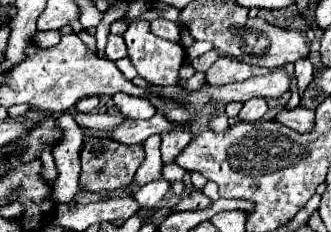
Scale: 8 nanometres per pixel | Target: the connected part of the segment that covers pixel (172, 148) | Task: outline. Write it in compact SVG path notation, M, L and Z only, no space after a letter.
M190 129L188 131L166 131L162 135L162 147L160 147L162 161L172 163L174 157L192 141L192 137L194 135L192 135Z

